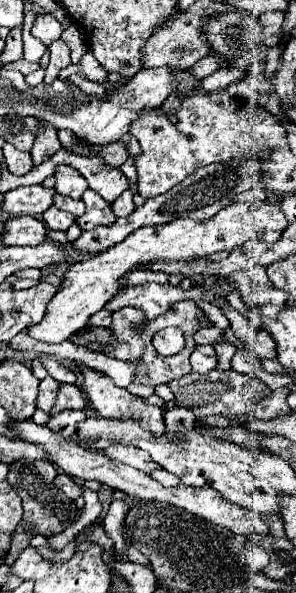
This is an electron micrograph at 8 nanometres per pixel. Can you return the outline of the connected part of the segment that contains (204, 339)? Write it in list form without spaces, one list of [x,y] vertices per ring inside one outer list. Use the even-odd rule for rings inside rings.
[[[218,327],[202,328],[195,335],[194,340],[198,345],[211,345],[226,340],[223,331]]]

